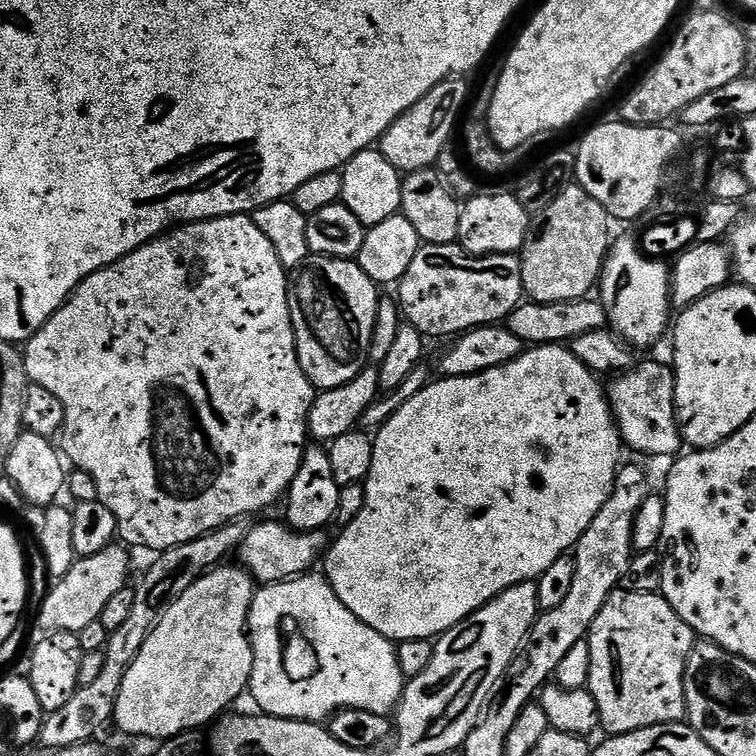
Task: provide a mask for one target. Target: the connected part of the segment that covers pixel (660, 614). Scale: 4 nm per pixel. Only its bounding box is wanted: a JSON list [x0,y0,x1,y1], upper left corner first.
[586,590,694,734]

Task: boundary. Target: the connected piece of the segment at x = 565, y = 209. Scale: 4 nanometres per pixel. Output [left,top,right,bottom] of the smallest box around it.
[520,182,610,304]

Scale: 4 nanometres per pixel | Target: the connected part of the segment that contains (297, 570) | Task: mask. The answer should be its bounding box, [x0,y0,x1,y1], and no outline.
[238,523,326,586]

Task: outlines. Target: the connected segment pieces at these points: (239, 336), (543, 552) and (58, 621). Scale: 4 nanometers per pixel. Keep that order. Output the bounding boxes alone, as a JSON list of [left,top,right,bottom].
[[22,215,314,550],[322,344,622,642],[40,546,129,633]]

